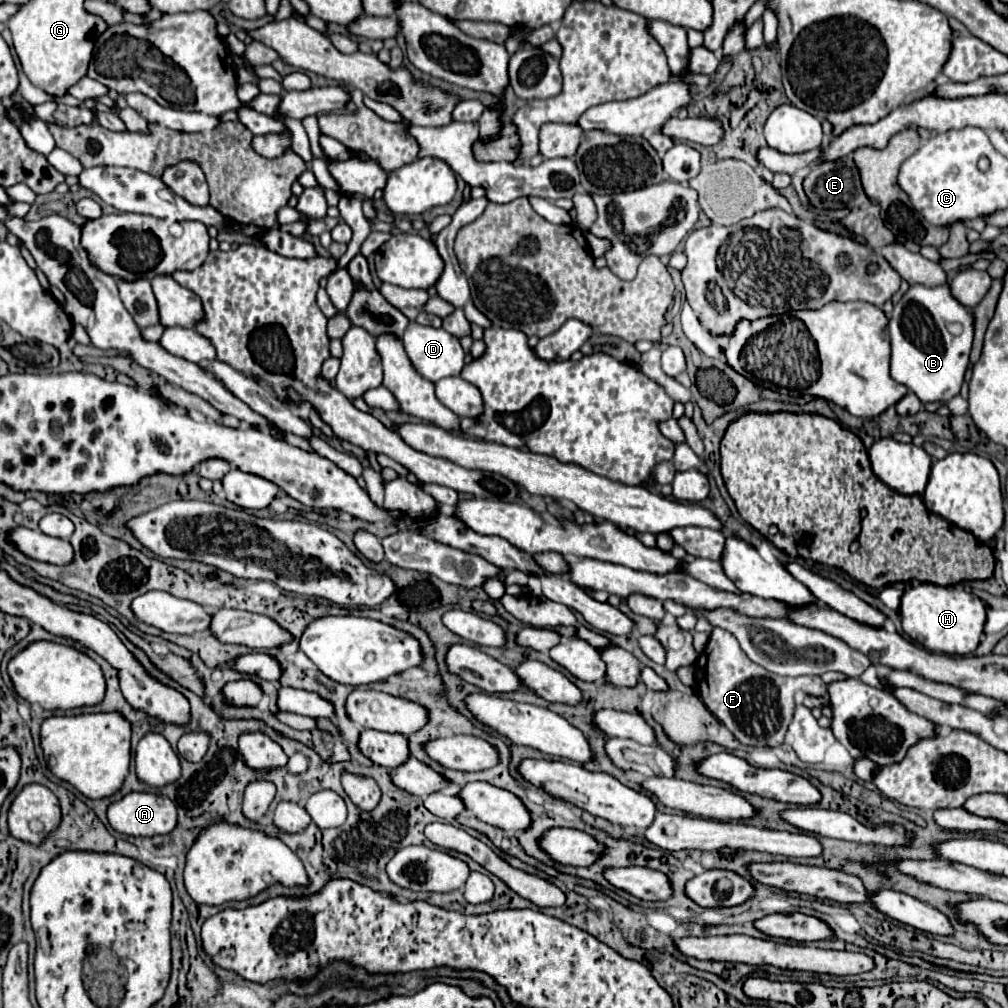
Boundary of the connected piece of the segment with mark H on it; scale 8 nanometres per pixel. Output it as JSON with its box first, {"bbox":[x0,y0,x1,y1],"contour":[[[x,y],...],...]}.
{"bbox":[901,583,985,655],"contour":[[[917,583],[901,597],[901,621],[903,631],[927,651],[947,655],[969,655],[980,643],[985,625],[985,603],[967,593],[961,585],[939,587],[931,583]]]}

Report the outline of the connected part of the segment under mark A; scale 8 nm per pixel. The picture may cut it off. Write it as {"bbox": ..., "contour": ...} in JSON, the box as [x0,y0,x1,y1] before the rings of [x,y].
{"bbox":[107,793,177,837],"contour":[[[129,793],[107,811],[109,825],[133,837],[169,835],[177,827],[177,807],[169,797],[155,793]]]}

